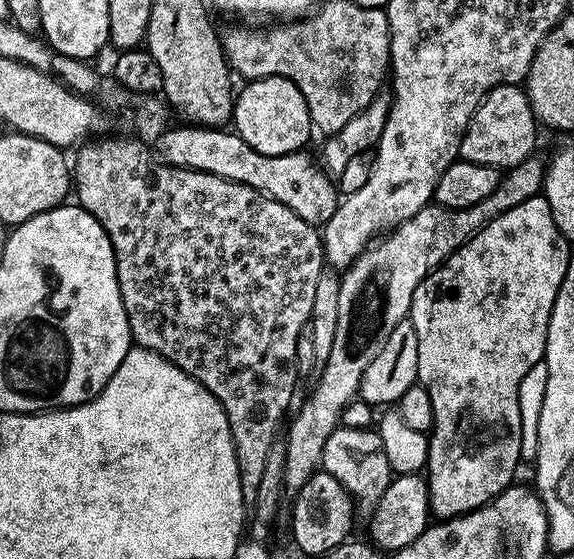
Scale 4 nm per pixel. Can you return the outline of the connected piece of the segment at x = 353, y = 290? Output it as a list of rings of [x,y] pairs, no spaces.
[[[538,157],[525,159],[499,178],[496,189],[484,197],[484,201],[464,209],[428,205],[420,209],[420,213],[385,232],[356,257],[351,267],[345,268],[341,276],[340,317],[336,320],[336,341],[332,341],[332,353],[328,353],[328,361],[321,364],[314,392],[303,401],[298,412],[293,412],[294,420],[292,415],[284,435],[286,460],[283,481],[289,490],[291,487],[291,492],[297,493],[319,470],[324,441],[328,441],[340,426],[346,406],[355,402],[364,369],[368,369],[376,353],[384,349],[384,341],[388,341],[392,329],[407,322],[412,297],[420,281],[424,281],[424,277],[435,271],[452,252],[463,247],[484,224],[528,201],[528,197],[539,194],[545,176],[543,160],[538,160]]]

